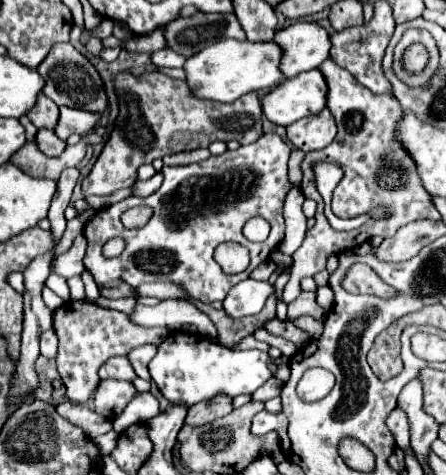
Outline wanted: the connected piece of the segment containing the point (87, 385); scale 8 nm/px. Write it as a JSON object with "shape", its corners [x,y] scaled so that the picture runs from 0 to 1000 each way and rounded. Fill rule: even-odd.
{"shape":[[[150,634],[119,659],[119,693],[132,709],[128,739],[128,781],[146,806],[150,836],[164,848],[191,848],[217,819],[222,789],[217,777],[258,747],[285,747],[312,726],[361,726],[379,705],[374,693],[357,688],[312,688],[271,655],[244,655],[200,634]]]}

